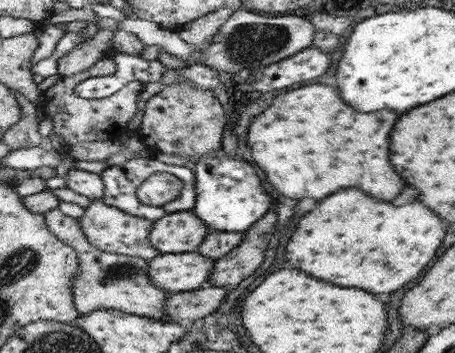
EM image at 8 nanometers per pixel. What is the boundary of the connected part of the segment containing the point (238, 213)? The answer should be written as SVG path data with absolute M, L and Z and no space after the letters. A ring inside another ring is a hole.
M220 148L217 150L213 155L208 156L207 158L202 158L201 160L198 160L195 162L195 190L196 190L196 201L195 201L195 206L192 208L192 211L198 215L199 218L202 219L203 222L206 223L206 226L209 227L209 230L211 232L213 231L219 231L219 232L245 232L247 229L250 228L251 225L254 224L254 222L257 222L265 216L265 212L271 208L271 198L265 194L265 190L263 190L263 186L261 186L261 180L257 178L257 174L255 174L255 169L247 163L244 159L238 157L239 159L229 159L227 155L223 152L223 149Z

